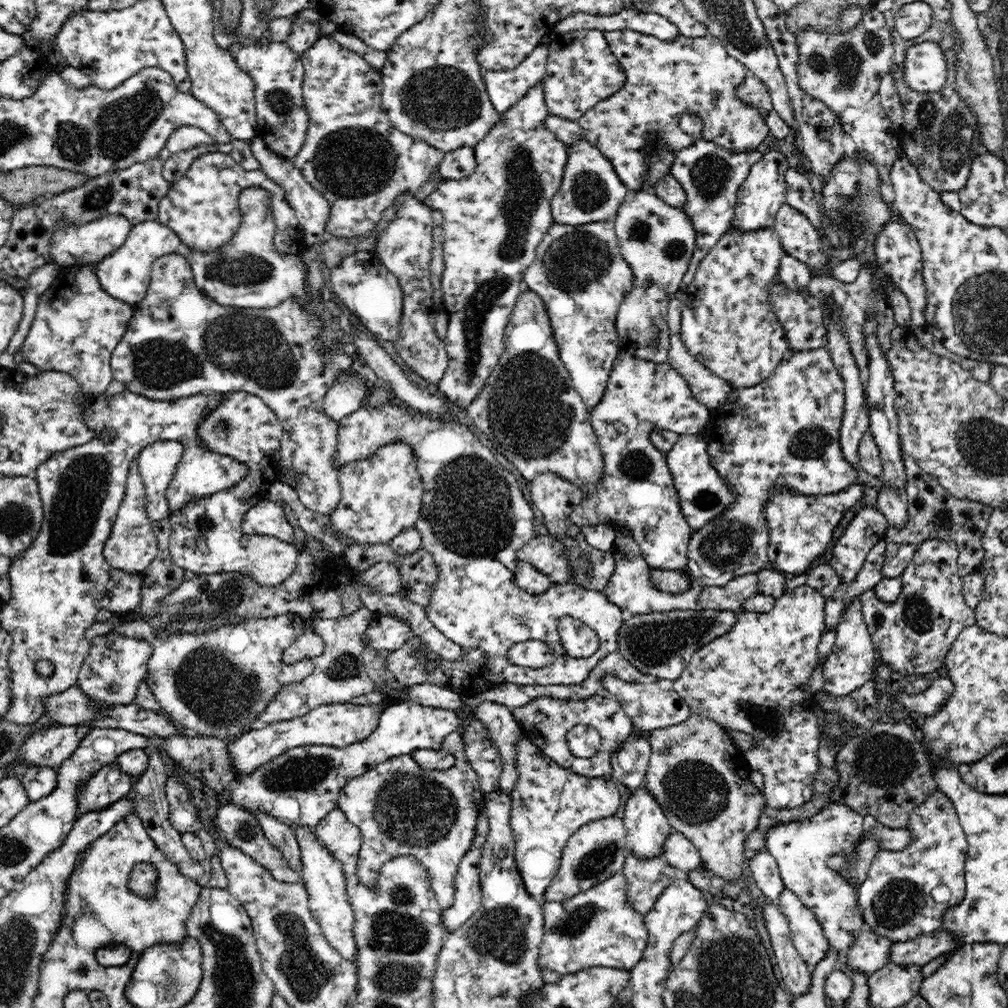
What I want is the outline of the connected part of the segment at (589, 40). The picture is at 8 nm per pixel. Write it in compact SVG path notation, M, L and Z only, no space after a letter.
M572 30L553 34L547 42L548 58L542 85L547 110L554 116L577 121L586 111L624 87L627 76L602 31Z

